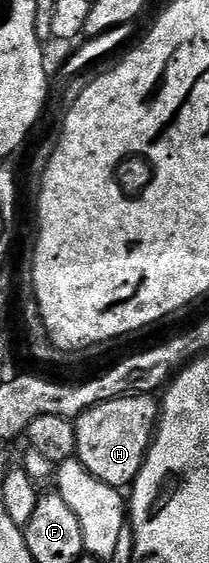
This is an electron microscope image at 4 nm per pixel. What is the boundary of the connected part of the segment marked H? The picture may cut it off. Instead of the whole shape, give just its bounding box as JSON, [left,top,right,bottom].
[75,395,158,491]

